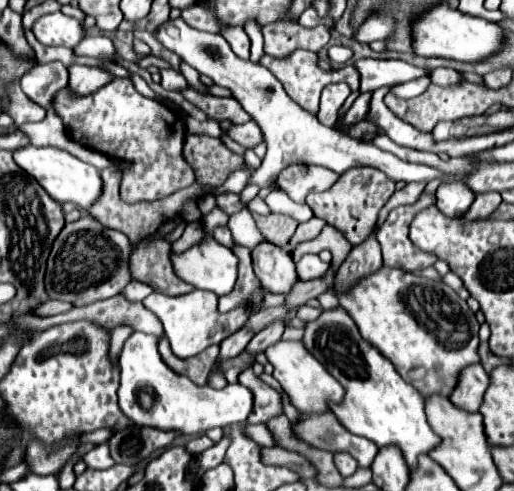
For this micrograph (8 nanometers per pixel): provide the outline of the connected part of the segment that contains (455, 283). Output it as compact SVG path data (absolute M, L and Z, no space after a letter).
M449 271L447 275L443 275L443 277L441 277L441 281L443 281L443 283L447 283L447 285L449 285L449 287L451 287L451 289L461 297L461 299L469 299L469 291L465 289L463 281L461 281L455 273L451 273L451 271Z

